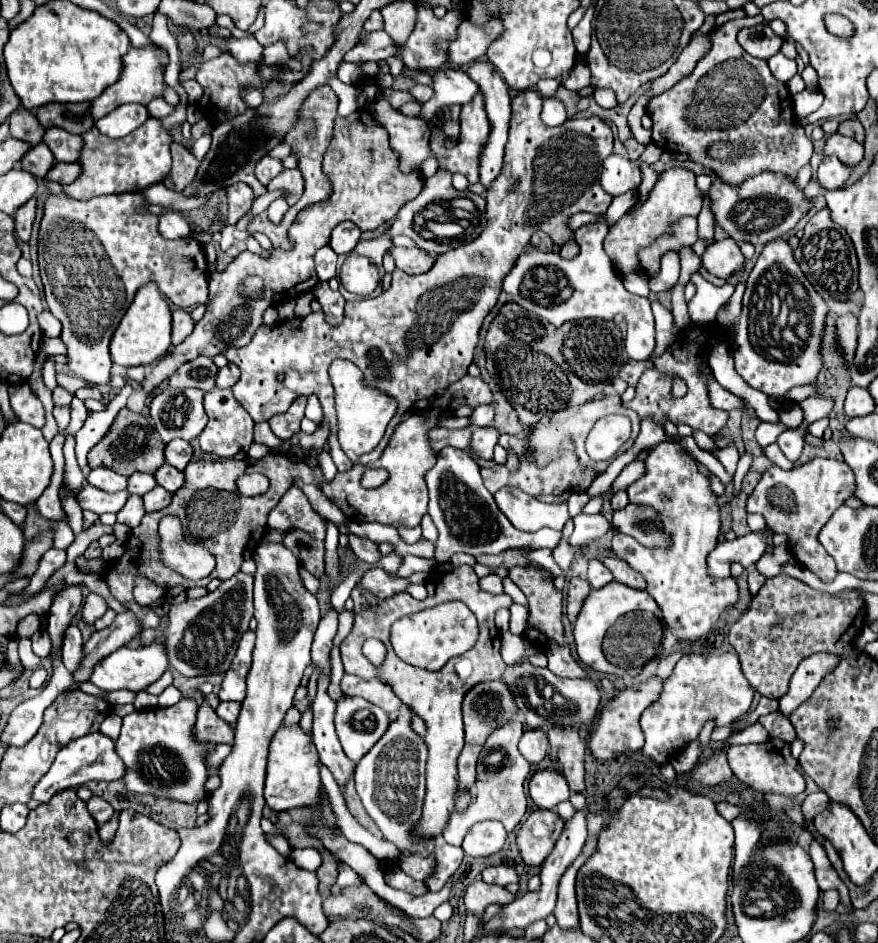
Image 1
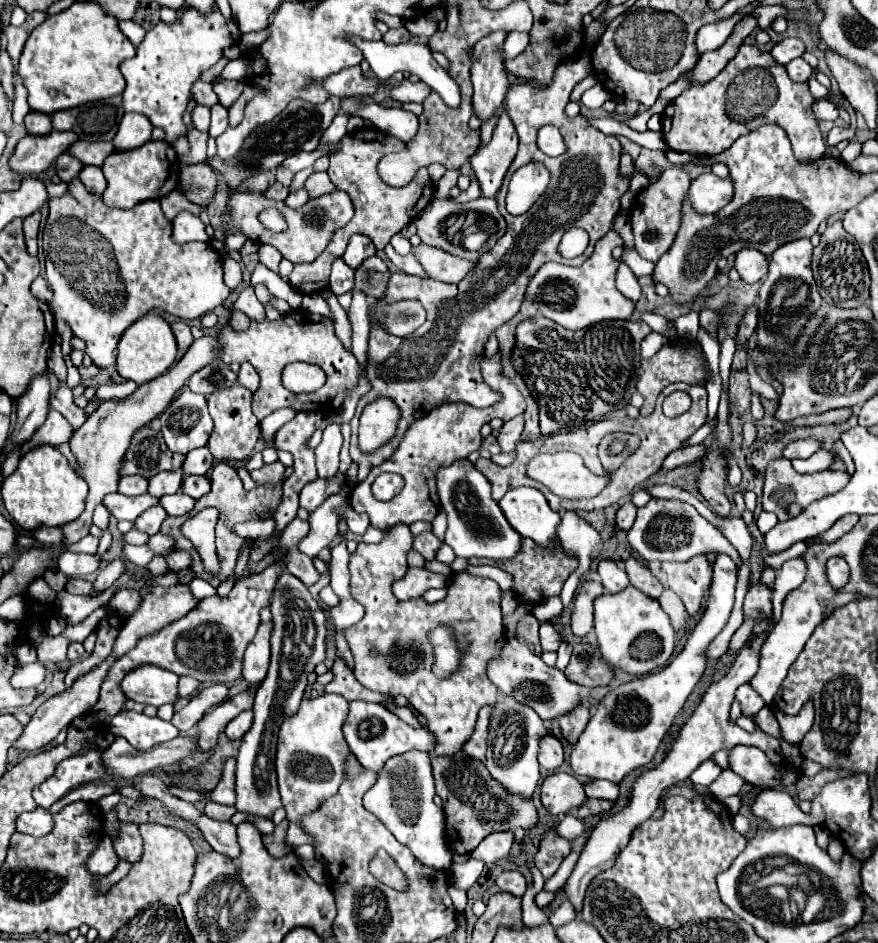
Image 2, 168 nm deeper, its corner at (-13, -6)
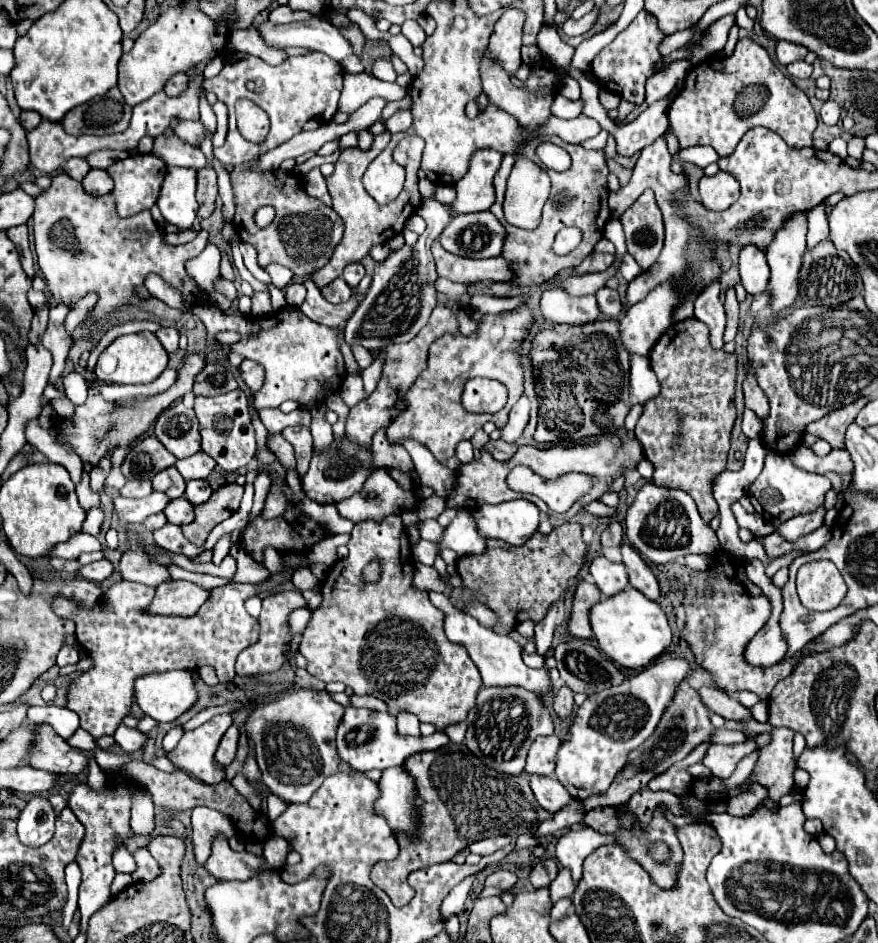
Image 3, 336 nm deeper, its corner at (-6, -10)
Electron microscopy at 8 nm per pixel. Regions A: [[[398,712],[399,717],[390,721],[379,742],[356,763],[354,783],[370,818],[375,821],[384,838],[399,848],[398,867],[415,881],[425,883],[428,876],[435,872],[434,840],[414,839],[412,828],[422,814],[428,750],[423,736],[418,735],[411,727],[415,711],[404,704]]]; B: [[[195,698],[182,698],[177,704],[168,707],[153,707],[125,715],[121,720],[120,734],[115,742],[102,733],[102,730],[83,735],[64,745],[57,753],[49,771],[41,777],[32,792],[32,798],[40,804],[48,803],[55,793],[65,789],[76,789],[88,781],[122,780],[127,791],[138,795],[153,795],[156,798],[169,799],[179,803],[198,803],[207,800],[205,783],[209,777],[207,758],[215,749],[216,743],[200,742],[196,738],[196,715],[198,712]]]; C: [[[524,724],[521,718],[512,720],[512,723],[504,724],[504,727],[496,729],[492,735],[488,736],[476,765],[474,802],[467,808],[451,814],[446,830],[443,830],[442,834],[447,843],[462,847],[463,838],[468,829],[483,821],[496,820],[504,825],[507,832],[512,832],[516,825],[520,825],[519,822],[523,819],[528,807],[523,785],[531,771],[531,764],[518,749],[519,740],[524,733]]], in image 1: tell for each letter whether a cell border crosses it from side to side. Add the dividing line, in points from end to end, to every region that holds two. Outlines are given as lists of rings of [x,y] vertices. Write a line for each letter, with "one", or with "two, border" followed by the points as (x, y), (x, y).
A: two, border (400, 854), (418, 854), (423, 857), (432, 854)
B: two, border (114, 742), (116, 755), (125, 768), (122, 779)
C: one

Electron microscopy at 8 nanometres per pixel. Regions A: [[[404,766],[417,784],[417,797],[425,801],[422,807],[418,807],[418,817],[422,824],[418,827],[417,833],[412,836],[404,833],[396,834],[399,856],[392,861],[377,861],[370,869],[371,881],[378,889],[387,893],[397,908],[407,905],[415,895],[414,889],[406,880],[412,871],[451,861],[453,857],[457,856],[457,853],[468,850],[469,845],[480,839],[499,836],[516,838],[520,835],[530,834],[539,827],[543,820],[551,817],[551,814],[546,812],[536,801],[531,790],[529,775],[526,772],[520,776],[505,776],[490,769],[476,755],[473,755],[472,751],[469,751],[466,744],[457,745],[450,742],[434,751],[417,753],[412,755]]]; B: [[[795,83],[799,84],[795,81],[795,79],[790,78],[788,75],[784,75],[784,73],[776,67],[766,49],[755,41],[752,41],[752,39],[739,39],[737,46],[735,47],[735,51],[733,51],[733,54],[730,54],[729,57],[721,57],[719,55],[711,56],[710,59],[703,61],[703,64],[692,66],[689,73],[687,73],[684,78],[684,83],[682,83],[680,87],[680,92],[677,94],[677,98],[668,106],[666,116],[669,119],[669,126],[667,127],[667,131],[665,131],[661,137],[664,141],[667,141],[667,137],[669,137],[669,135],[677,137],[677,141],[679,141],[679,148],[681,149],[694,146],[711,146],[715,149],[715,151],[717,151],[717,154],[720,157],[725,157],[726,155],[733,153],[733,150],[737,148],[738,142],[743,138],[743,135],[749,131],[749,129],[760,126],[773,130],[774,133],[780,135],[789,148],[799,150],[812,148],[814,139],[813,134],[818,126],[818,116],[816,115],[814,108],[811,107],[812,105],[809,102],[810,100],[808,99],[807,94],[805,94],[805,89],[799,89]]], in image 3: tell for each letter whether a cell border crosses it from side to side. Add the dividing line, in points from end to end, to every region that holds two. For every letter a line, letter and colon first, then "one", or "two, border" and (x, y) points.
A: one
B: one

